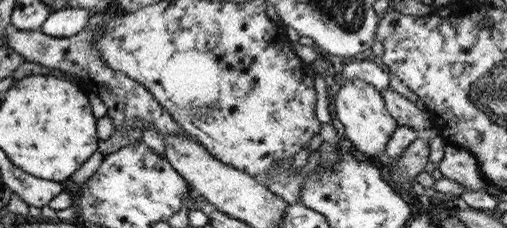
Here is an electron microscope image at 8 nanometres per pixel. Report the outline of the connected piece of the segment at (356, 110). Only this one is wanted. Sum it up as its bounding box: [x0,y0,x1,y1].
[334,78,396,162]

